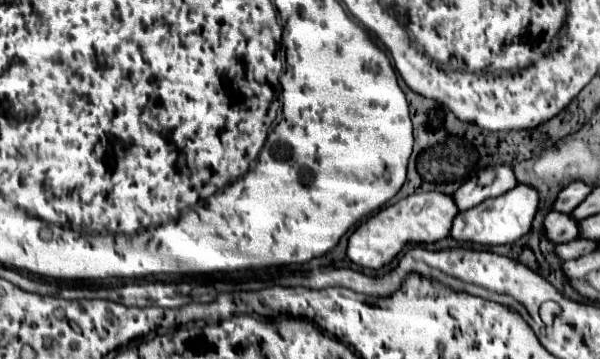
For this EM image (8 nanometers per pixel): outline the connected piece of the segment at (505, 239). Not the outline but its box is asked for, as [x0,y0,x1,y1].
[450,185,540,245]

